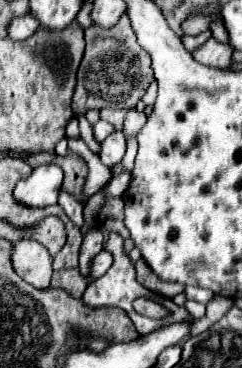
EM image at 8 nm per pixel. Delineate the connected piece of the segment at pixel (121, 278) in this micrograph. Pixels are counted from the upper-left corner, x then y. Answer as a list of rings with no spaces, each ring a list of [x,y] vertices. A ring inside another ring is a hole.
[[[110,232],[108,242],[106,242],[106,250],[112,254],[114,262],[112,262],[112,266],[108,268],[108,272],[106,272],[104,276],[100,276],[100,278],[92,280],[92,282],[86,286],[86,290],[84,290],[84,294],[82,294],[82,302],[84,302],[86,306],[90,306],[90,308],[98,308],[98,306],[118,306],[118,308],[126,310],[126,312],[128,312],[128,316],[132,318],[132,322],[134,322],[136,330],[138,330],[142,336],[144,336],[144,334],[154,332],[158,326],[164,326],[164,324],[172,324],[172,322],[178,322],[178,320],[188,320],[188,318],[190,318],[184,306],[176,306],[170,298],[164,298],[164,296],[158,296],[158,294],[150,292],[148,288],[144,288],[144,286],[136,280],[134,264],[130,262],[130,258],[126,256],[126,252],[124,252],[124,248],[122,248],[122,236],[120,236],[120,234]],[[140,296],[150,298],[150,300],[160,302],[162,306],[166,306],[166,308],[168,308],[168,320],[150,320],[150,318],[144,318],[144,316],[136,314],[136,312],[134,312],[134,308],[132,308],[132,302],[134,302],[136,298],[140,298]]]

